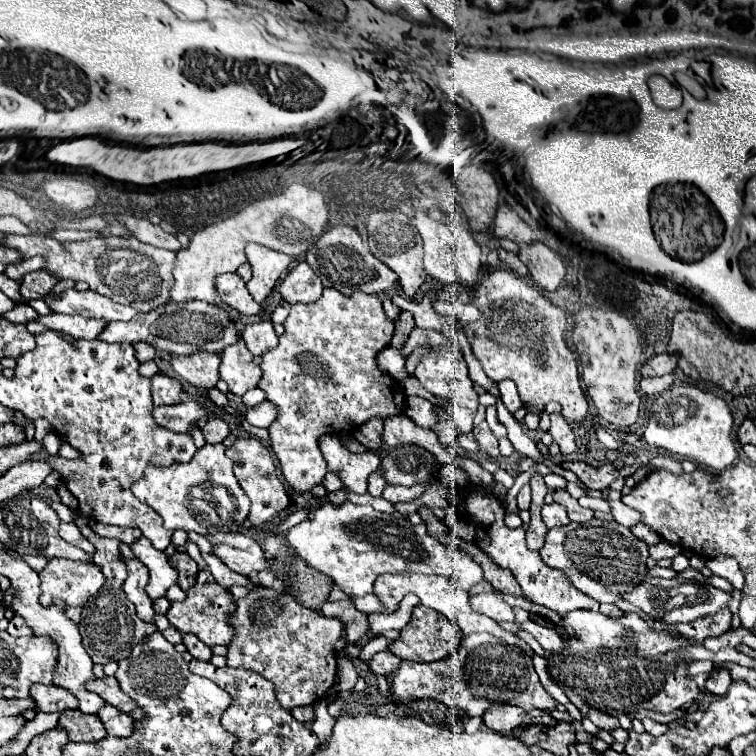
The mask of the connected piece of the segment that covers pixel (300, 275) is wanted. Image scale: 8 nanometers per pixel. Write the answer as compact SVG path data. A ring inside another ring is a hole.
M299 261L281 281L279 289L287 303L313 303L321 297L323 283L305 261Z

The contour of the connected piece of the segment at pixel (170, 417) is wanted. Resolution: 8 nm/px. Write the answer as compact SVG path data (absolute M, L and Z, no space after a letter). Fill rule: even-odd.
M195 401L153 407L153 421L173 433L187 433L191 423L203 423L207 421L207 415L209 413Z

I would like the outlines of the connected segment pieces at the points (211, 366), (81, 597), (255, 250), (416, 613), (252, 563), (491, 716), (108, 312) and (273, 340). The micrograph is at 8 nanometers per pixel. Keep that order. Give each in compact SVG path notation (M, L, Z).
M193 353L189 357L173 357L173 369L193 387L211 389L219 381L221 357L215 353Z
M51 559L39 577L43 591L39 603L43 607L49 607L57 599L67 605L83 605L105 583L105 575L97 565L69 559Z
M250 243L246 246L247 261L253 269L253 277L246 284L249 293L257 303L263 303L265 297L271 293L277 279L287 271L289 263L293 261L285 253L277 253L263 245Z
M415 605L411 621L407 623L407 627L401 629L401 637L389 645L389 651L403 661L439 661L459 647L461 637L463 635L459 627L449 623L449 619L445 619L441 613L423 605Z
M215 533L205 535L211 543L213 555L217 555L229 569L239 571L241 575L255 577L261 569L271 569L269 559L265 557L259 543L245 533Z
M513 705L493 706L483 715L483 723L499 733L513 735L517 727L527 725L555 725L555 719L547 711L524 711Z
M67 289L57 299L47 299L47 305L55 313L83 315L83 317L105 319L105 321L129 321L131 317L135 317L133 307L113 303L109 297L93 293L91 289L87 291Z
M259 321L259 323L253 323L253 325L245 325L243 337L247 339L247 345L251 345L253 355L263 355L267 349L277 345L277 335L275 335L271 321Z

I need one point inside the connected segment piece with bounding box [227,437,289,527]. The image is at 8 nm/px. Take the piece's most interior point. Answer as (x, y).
(254, 468)

